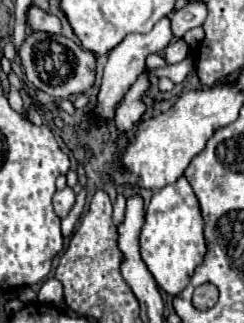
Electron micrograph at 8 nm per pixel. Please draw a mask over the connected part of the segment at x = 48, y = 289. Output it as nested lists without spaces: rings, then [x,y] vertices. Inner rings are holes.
[[[50,278],[38,290],[38,300],[50,306],[58,306],[62,302],[62,284],[56,278]]]

